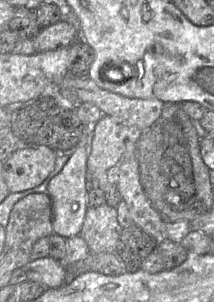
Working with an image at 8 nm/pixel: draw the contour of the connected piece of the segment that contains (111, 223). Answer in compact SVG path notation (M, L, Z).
M105 203L88 207L80 236L91 253L116 253L122 229L116 209Z

